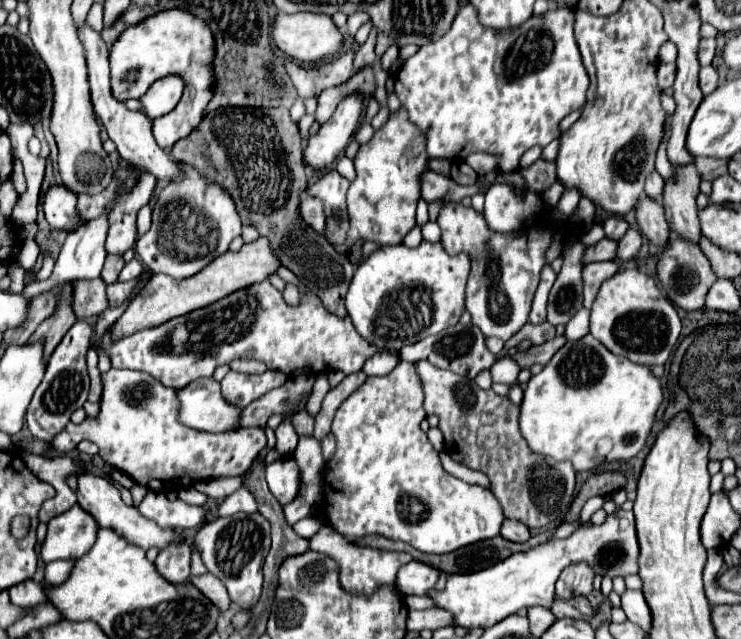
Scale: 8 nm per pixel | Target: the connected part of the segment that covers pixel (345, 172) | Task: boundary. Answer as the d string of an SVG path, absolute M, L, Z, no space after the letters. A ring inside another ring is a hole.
M340 156L336 160L336 170L346 178L346 180L354 180L354 164L352 160L348 160L346 156Z

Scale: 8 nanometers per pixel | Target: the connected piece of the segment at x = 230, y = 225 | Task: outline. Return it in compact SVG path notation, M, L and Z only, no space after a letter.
M182 164L180 168L186 172L186 180L168 184L158 192L152 208L152 228L138 238L136 252L154 274L162 272L174 278L188 278L224 254L232 238L240 234L242 224L232 198L222 188L206 184L192 166Z

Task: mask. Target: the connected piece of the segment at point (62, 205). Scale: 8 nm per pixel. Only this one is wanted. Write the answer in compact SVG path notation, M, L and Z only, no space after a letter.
M56 184L46 192L44 214L52 230L72 232L82 226L82 222L78 220L78 210L76 210L76 194L70 192L62 184Z

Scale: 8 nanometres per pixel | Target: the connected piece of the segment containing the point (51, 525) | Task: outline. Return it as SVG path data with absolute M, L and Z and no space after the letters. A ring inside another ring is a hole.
M74 504L68 512L48 522L48 534L40 550L42 560L46 564L54 560L78 560L94 546L98 528L98 522Z

